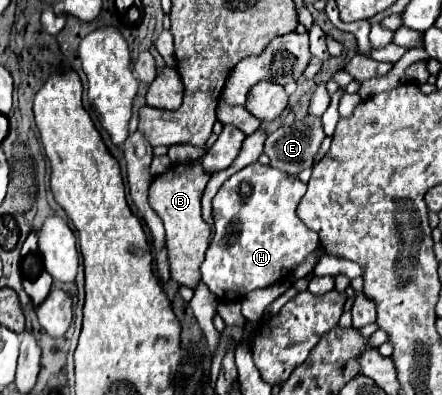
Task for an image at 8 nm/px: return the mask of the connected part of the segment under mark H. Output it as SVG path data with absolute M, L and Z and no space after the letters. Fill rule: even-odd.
M249 164L243 170L235 172L213 198L213 220L215 236L207 250L207 256L201 264L201 280L209 290L221 300L241 300L255 288L267 288L289 276L309 254L319 248L319 236L309 230L297 216L297 204L303 198L307 186L281 170L275 170L267 164Z

